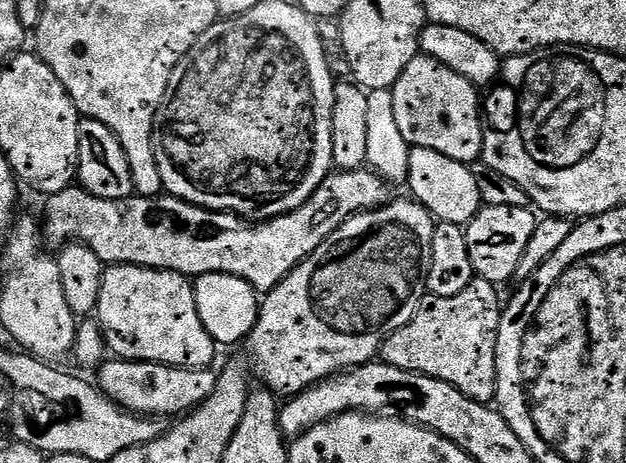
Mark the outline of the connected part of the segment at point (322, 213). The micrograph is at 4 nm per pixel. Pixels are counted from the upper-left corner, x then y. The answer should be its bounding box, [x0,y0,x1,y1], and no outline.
[43,170,391,294]

